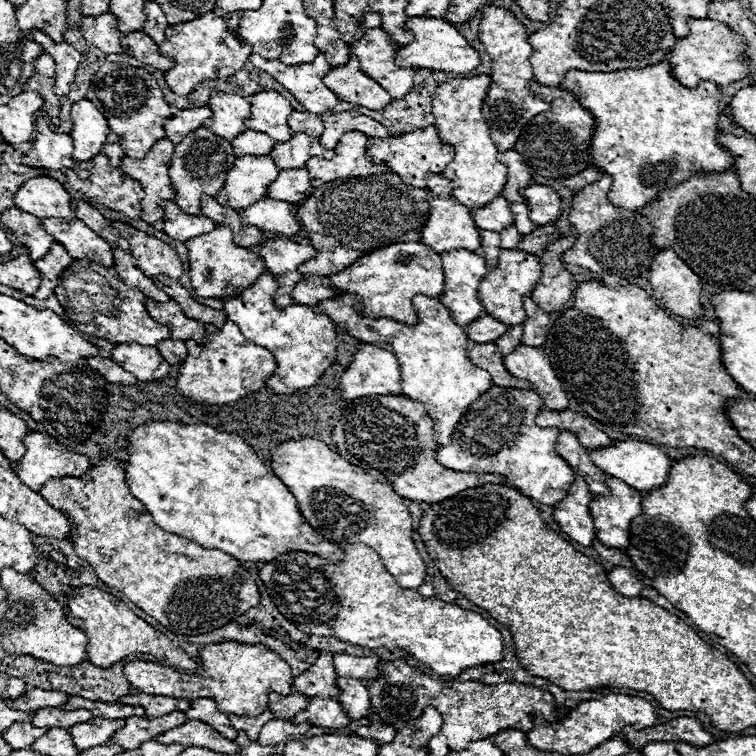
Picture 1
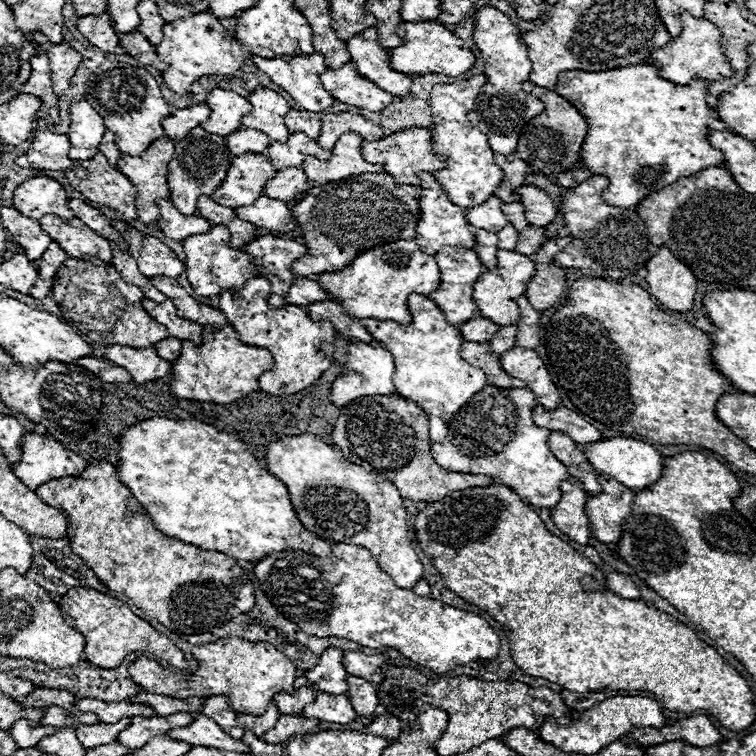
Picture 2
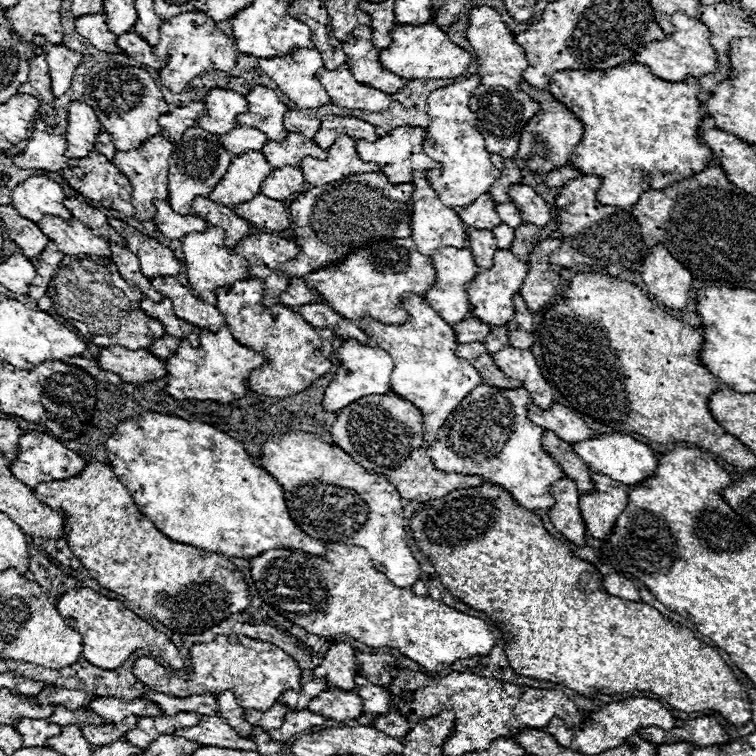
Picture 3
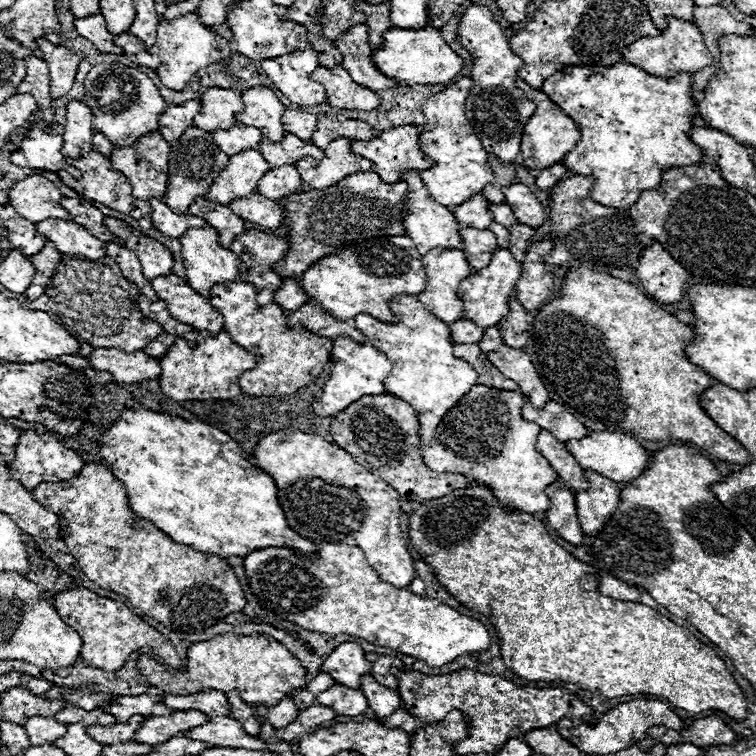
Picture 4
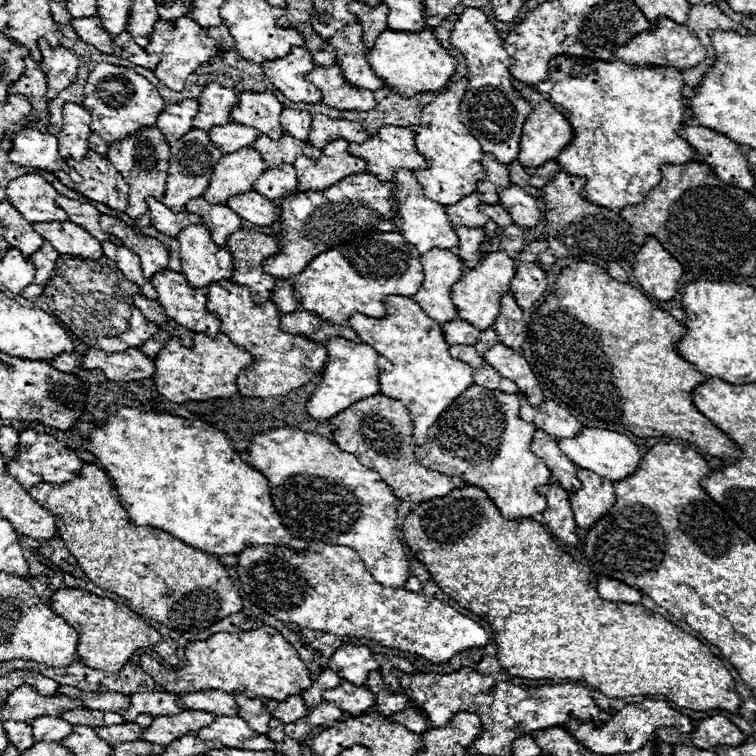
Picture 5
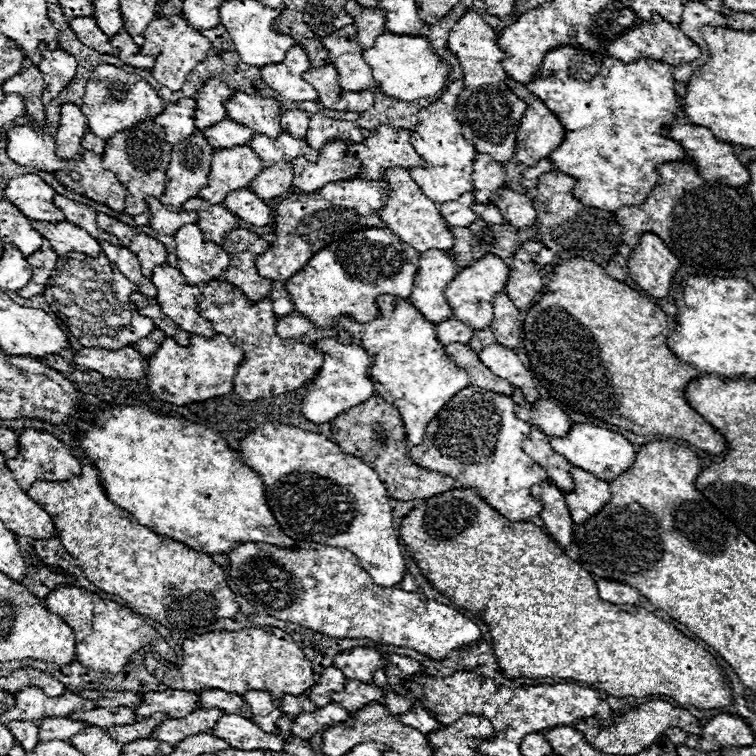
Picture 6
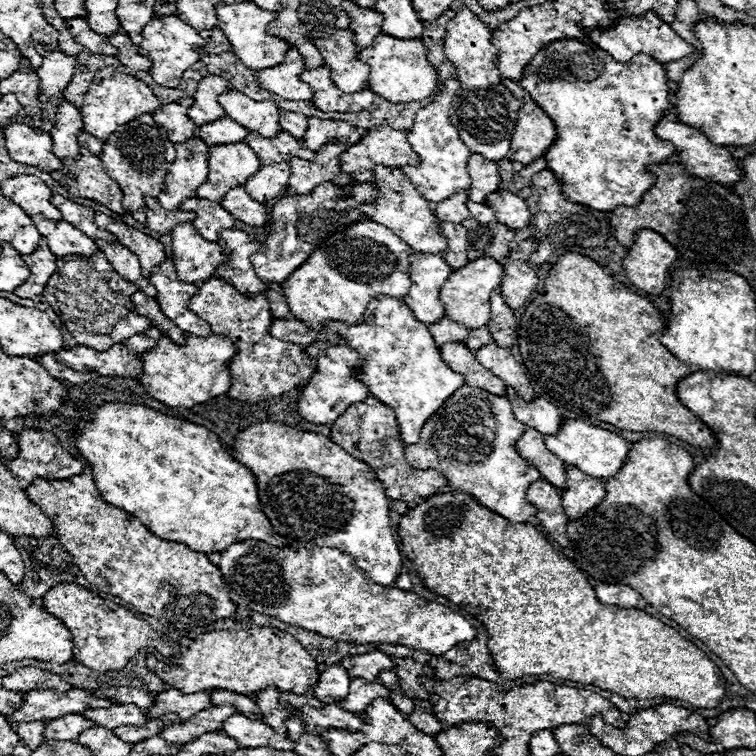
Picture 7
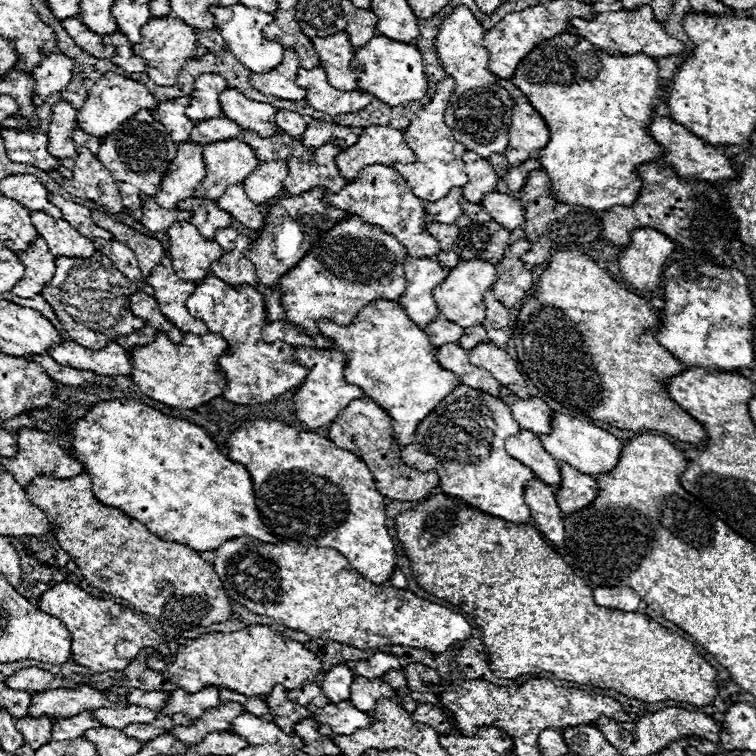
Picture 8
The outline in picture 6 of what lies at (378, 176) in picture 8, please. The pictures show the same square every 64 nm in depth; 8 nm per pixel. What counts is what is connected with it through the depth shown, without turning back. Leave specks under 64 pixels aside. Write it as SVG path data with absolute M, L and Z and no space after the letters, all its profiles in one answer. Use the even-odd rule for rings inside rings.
M386 168L382 180L388 184L388 196L386 196L386 204L378 212L380 220L392 232L396 232L396 236L400 236L400 240L410 244L418 252L426 252L432 248L448 252L452 248L454 240L452 240L446 224L444 224L444 220L440 220L440 212L436 208L436 204L420 192L420 188L408 176L408 172L404 168Z

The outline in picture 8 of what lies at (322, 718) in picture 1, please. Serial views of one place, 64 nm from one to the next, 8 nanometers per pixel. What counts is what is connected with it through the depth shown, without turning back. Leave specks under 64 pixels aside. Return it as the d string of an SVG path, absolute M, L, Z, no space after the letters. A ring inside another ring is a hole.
M356 678L352 684L350 702L352 706L360 708L362 712L372 712L376 708L376 700L380 698L394 698L396 692L390 684L380 680L368 680L368 678Z

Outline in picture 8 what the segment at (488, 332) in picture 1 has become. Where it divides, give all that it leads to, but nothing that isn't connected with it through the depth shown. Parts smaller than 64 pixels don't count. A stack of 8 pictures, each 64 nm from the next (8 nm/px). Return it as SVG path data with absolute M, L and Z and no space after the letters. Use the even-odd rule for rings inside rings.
M438 318L430 324L426 324L424 332L428 334L428 338L434 346L442 346L448 342L458 342L460 336L464 334L464 328L456 328L456 324L448 324L448 320Z

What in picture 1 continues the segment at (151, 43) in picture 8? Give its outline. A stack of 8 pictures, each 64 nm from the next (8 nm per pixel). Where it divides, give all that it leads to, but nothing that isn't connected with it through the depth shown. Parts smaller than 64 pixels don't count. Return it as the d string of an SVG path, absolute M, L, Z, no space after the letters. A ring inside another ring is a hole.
M206 12L196 20L168 26L166 40L160 44L160 54L176 62L174 68L164 72L168 88L178 96L186 96L200 80L234 76L244 68L248 56L252 54L252 48L248 48L248 44L244 44L244 40L240 40L240 36L236 36L236 32L230 30L220 16L216 16L214 12Z

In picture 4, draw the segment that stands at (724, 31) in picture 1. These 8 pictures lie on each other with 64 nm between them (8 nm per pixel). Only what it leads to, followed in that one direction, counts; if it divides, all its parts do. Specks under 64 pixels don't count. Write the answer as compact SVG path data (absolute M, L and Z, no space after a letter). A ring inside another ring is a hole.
M678 18L668 20L668 28L660 32L660 36L646 36L636 42L632 42L628 48L624 48L624 60L628 64L640 66L650 74L656 76L674 76L676 72L698 72L704 66L712 64L710 52L706 44L702 42L700 30L692 22L684 22Z

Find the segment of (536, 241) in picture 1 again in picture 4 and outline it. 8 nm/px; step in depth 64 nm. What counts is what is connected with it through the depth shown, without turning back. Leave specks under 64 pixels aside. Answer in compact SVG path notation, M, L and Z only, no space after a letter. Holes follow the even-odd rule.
M516 224L516 226L508 228L508 230L510 230L508 250L510 250L510 254L512 254L518 262L522 262L522 258L524 258L524 254L526 254L526 248L530 246L530 238L532 238L532 234L534 234L534 228L524 226L524 224Z

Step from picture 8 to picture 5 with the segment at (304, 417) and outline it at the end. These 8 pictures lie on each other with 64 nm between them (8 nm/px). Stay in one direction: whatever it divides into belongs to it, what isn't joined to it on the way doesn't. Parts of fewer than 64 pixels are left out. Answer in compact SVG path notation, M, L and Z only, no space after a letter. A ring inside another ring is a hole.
M336 336L332 340L326 340L324 346L328 350L328 360L324 364L324 376L322 376L322 382L316 386L316 390L312 392L312 396L306 404L306 410L314 420L328 420L328 418L336 416L338 412L346 410L348 406L352 406L354 402L380 394L378 372L390 368L388 360L380 358L366 344L354 344L354 342L348 342L348 340L340 340Z

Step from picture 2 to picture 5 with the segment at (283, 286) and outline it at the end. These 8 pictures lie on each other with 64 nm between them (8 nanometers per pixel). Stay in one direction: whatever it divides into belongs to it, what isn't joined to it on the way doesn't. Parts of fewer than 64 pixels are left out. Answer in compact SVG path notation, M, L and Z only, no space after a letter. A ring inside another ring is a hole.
M242 228L240 232L234 232L230 238L228 238L228 244L226 244L234 256L234 274L232 274L232 282L240 284L240 286L246 286L250 288L252 296L256 298L256 302L262 302L270 296L274 284L276 284L276 278L268 276L260 264L264 258L268 258L270 254L276 254L278 250L278 242L272 240L270 236L266 234L260 234L260 232L254 232L254 230L248 230L248 228ZM238 238L246 238L246 242L242 244L242 248L234 248L236 242L240 242Z

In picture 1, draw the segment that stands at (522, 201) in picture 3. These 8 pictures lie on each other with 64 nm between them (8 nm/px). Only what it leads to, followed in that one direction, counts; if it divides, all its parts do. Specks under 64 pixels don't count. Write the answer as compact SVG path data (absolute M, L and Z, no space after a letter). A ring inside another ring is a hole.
M532 184L524 190L520 190L520 194L524 194L524 198L526 198L526 206L530 210L530 220L534 224L546 226L560 218L560 214L562 214L560 196L554 190L550 190L548 186Z

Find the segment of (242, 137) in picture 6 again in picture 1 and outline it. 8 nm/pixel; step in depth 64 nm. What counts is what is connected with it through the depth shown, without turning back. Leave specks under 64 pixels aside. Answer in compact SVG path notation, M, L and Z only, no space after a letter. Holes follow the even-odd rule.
M244 130L240 136L236 136L232 142L232 150L236 156L268 156L270 150L274 148L276 140L272 140L270 136L264 136L264 132L252 132L252 130Z

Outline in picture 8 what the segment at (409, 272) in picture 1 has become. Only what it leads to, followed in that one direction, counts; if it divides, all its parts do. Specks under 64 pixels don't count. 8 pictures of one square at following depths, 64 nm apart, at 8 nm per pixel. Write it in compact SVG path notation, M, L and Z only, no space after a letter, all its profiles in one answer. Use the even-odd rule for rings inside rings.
M356 216L340 220L312 244L300 264L280 276L278 288L286 320L302 328L308 336L316 336L316 320L320 318L334 324L350 324L364 304L378 298L398 300L406 288L406 256L394 236L364 224Z

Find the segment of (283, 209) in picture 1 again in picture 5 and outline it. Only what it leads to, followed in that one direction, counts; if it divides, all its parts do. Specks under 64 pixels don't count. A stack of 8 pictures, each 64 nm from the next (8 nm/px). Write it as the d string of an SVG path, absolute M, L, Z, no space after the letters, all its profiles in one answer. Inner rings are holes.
M254 190L228 198L226 206L242 220L248 220L256 226L270 226L278 218L278 208Z

